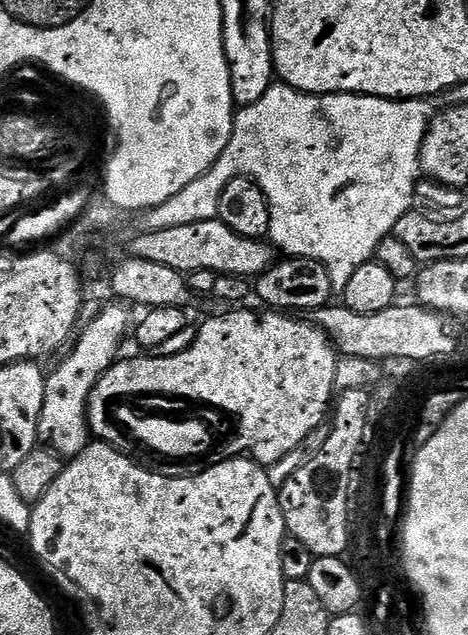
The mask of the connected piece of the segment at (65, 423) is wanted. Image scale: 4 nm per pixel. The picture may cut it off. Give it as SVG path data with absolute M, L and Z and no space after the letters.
M126 304L107 305L87 327L78 334L77 340L70 346L71 354L56 367L52 373L46 374L45 399L41 403L41 419L39 420L40 446L52 449L58 457L70 459L81 455L88 445L92 444L93 434L87 418L87 401L93 395L93 389L109 367L120 360L119 348L123 340L128 340L133 329L132 310Z

